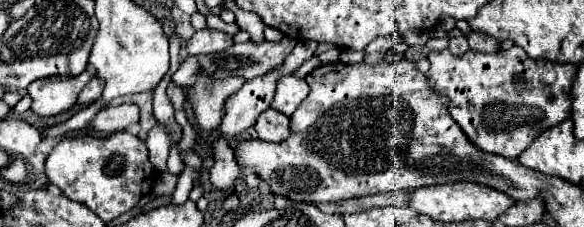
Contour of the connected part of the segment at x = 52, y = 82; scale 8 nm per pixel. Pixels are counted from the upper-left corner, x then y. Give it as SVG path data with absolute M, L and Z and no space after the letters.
M86 69L76 77L48 77L30 83L28 93L32 97L32 111L36 115L50 117L70 109L76 103L76 97L82 91L82 87L94 75L94 71Z

